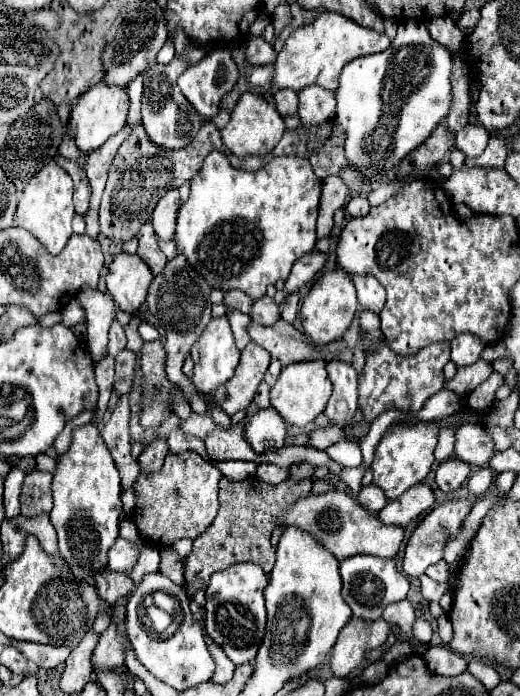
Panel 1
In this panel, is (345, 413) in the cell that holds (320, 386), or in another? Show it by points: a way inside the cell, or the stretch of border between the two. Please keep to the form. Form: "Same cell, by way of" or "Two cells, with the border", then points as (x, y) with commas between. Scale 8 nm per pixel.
Two cells, with the border (324, 413), (327, 402), (329, 401), (329, 398), (332, 394), (332, 384), (327, 374), (326, 363)

